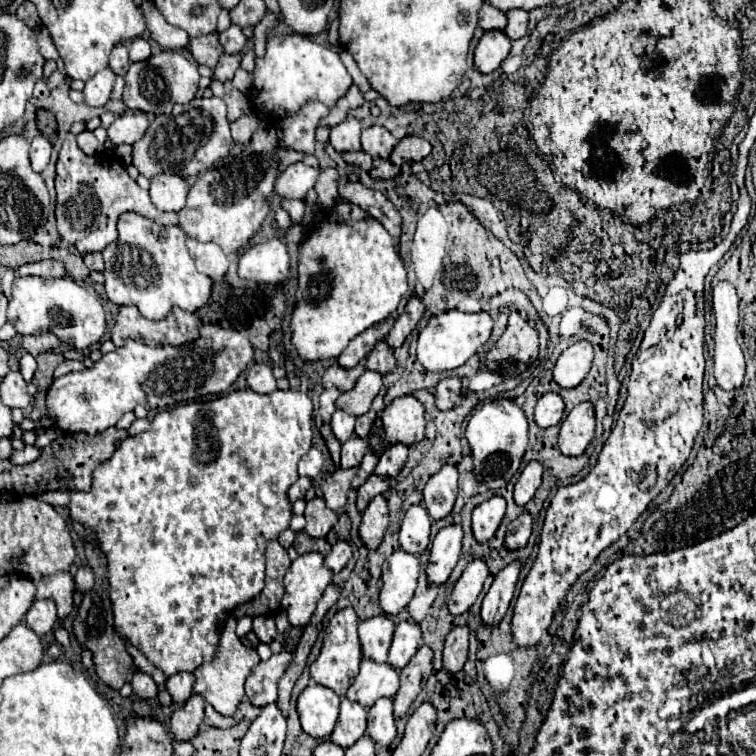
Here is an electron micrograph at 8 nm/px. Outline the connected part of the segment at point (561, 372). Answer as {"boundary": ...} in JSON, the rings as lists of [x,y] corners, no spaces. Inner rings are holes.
{"boundary":[[[587,340],[571,344],[567,350],[561,352],[559,360],[555,362],[553,380],[565,390],[579,386],[587,376],[587,372],[591,370],[591,360],[593,360],[593,346]]]}

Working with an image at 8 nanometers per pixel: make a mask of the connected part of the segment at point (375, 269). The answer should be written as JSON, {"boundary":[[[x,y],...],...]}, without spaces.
{"boundary":[[[337,198],[331,210],[321,212],[321,222],[307,226],[305,240],[297,250],[297,292],[291,314],[291,342],[303,360],[337,358],[345,346],[369,326],[391,316],[401,296],[409,290],[403,260],[399,258],[393,238],[383,224],[359,206]]]}

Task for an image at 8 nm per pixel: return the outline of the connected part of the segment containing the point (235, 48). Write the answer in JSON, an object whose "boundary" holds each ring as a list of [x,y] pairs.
{"boundary":[[[231,24],[227,30],[219,32],[219,44],[223,46],[225,54],[239,54],[241,48],[245,46],[245,36],[243,36],[241,28]]]}

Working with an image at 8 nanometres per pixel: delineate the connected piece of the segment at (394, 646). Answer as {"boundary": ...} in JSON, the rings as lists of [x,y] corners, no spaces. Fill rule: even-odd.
{"boundary":[[[413,620],[399,622],[395,628],[395,634],[393,634],[393,640],[391,640],[387,664],[393,666],[395,670],[401,670],[403,666],[407,666],[407,662],[411,660],[411,656],[417,652],[419,646],[421,646],[419,624]]]}

